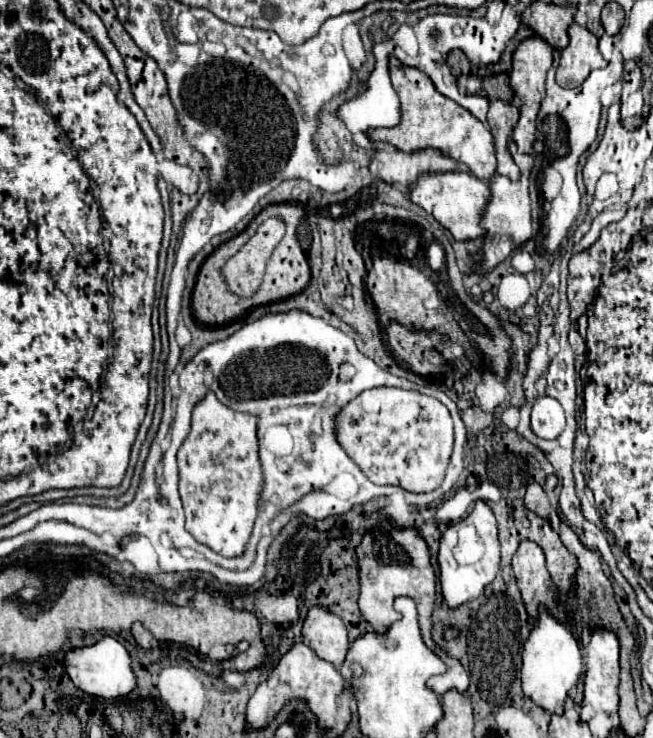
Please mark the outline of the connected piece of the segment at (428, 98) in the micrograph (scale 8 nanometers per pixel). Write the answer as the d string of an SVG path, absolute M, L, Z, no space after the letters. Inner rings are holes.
M391 58L389 74L393 88L401 100L401 122L393 128L367 130L369 140L387 142L403 152L415 152L419 148L429 146L439 148L441 152L447 152L447 156L463 162L477 178L491 180L491 176L495 176L495 148L489 128L481 124L473 114L469 114L465 108L441 96L423 72L401 64L397 58Z

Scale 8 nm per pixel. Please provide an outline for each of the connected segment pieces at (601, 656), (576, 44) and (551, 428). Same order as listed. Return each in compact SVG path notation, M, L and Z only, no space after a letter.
M595 630L585 648L585 696L580 719L589 722L597 712L618 712L619 642L609 630Z
M569 26L569 44L561 50L561 64L557 68L557 84L563 88L577 88L589 72L604 68L607 62L598 48L598 39L583 26Z
M541 396L533 404L531 412L531 430L545 440L557 438L565 428L565 412L555 398Z

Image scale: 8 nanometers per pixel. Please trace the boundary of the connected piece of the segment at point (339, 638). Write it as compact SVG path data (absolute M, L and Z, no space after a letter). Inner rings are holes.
M311 608L303 624L303 640L315 650L323 660L329 660L335 666L345 662L349 652L349 640L343 620L327 612L325 608Z

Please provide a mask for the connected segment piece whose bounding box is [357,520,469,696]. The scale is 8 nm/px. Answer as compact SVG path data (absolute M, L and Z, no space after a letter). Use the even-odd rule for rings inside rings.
M383 520L363 536L363 542L357 548L357 556L359 556L359 572L361 572L359 574L361 576L359 610L361 610L363 618L371 624L373 632L385 634L389 630L389 626L395 622L395 608L393 608L395 598L399 598L399 596L413 598L419 608L423 641L447 666L444 674L433 676L427 682L427 688L431 688L439 696L449 690L465 692L469 686L467 672L463 670L463 666L458 660L449 657L432 641L431 612L433 612L433 604L437 599L436 574L429 562L429 548L427 548L425 540L413 528L399 530L399 528L393 528L393 524L389 520Z

